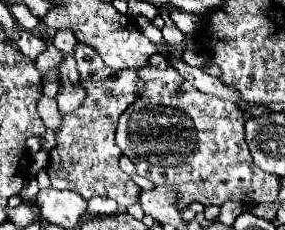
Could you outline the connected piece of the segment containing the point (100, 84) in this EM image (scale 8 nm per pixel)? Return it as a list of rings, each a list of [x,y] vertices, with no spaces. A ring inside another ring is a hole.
[[[80,41],[74,47],[74,55],[76,55],[78,73],[80,73],[78,83],[86,91],[86,99],[76,111],[60,113],[62,125],[56,131],[56,147],[50,151],[50,165],[46,169],[50,183],[54,189],[70,189],[82,195],[86,201],[96,195],[110,197],[120,205],[120,209],[126,209],[136,203],[140,187],[132,183],[132,179],[118,167],[118,159],[123,155],[114,141],[118,117],[126,111],[126,107],[132,101],[136,101],[136,85],[140,81],[142,83],[148,83],[148,81],[182,83],[184,77],[174,69],[174,65],[162,53],[152,55],[148,65],[142,69],[122,69],[122,71],[112,71],[100,65],[92,69],[92,57],[96,57],[96,49]]]

